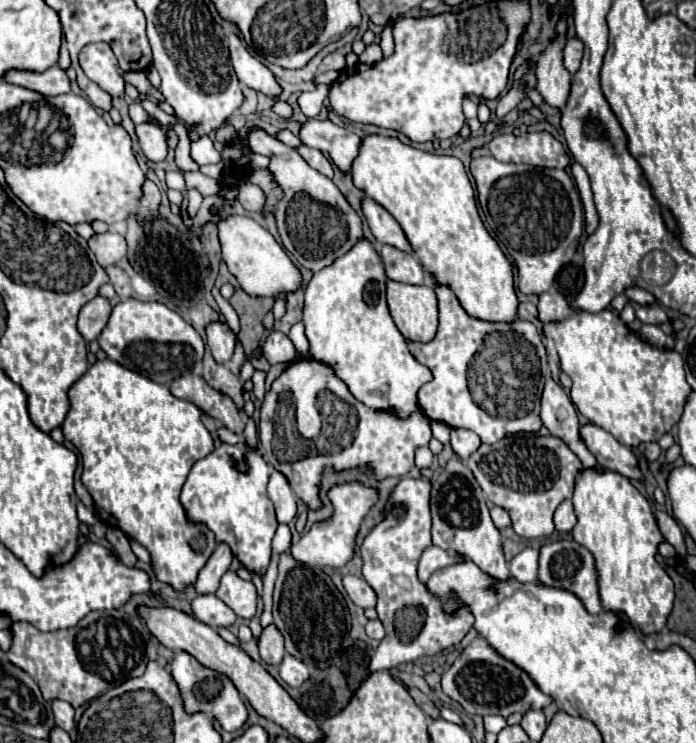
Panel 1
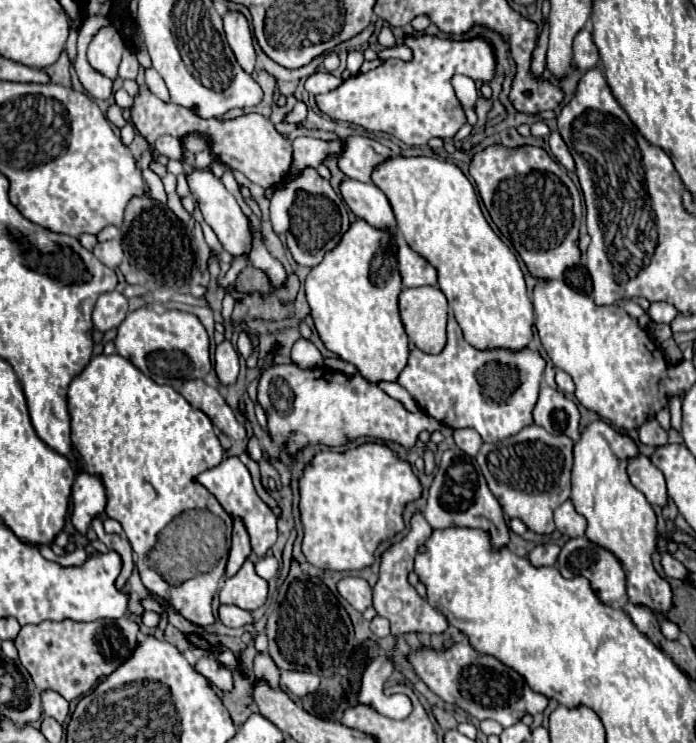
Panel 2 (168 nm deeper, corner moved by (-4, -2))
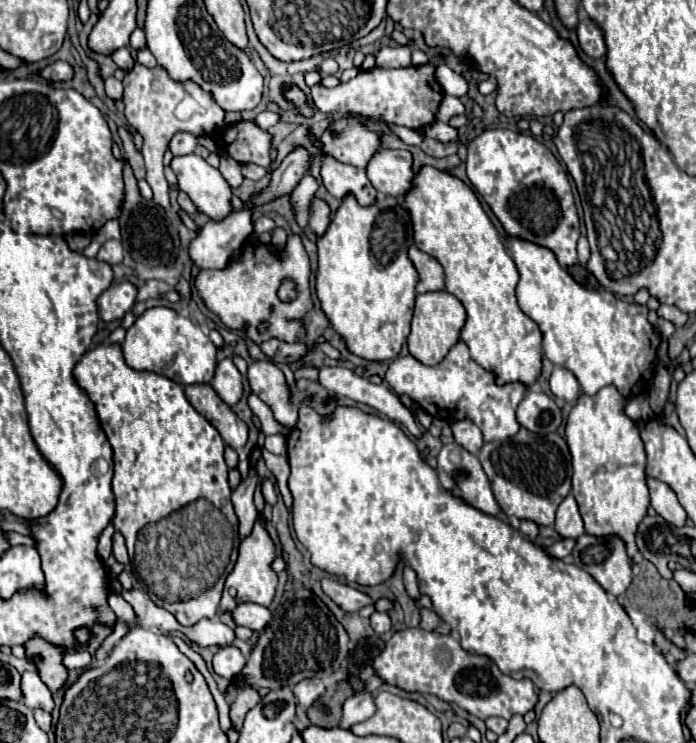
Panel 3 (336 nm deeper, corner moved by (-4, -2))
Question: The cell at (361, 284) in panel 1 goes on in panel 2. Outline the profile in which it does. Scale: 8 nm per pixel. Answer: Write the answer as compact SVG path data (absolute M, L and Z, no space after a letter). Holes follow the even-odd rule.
M359 219L351 223L351 229L343 235L341 243L333 251L329 251L317 267L311 269L305 281L311 317L323 345L331 353L339 355L343 361L353 363L359 375L375 385L381 381L397 381L409 357L409 339L405 335L397 309L397 297L401 293L401 277L397 269L393 239L395 239L393 235L379 231Z

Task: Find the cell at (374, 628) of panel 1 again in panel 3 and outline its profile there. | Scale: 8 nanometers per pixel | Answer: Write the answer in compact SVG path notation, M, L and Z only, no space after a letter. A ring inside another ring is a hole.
M375 611L371 615L371 627L377 631L377 633L387 633L391 629L391 619L387 613L381 613L381 611Z

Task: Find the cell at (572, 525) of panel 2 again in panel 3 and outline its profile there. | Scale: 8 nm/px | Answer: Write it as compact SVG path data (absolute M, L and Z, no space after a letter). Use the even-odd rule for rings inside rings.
M567 495L559 509L557 509L557 519L555 519L555 531L561 535L561 537L581 537L585 533L583 529L583 521L581 521L581 515L577 511L577 503L575 503L575 497L573 495Z

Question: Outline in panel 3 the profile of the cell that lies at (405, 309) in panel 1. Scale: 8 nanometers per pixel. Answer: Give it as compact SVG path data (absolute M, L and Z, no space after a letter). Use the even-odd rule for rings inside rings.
M435 291L435 293L417 295L413 321L411 321L411 333L407 337L409 353L423 365L437 365L449 353L449 349L459 341L459 333L463 325L465 325L465 309L461 301L453 297L451 293Z

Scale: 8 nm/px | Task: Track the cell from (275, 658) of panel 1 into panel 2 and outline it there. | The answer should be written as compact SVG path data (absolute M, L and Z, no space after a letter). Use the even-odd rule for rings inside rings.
M259 653L255 657L255 665L253 665L253 675L255 679L265 679L271 687L279 687L279 677L281 671L275 665L275 661L271 661L271 657L267 657L267 653Z

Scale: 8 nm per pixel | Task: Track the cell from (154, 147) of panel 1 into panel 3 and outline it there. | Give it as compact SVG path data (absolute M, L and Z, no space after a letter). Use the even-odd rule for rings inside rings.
M177 133L171 143L169 143L169 149L173 155L187 155L187 153L193 153L195 147L197 147L197 137L193 133Z

